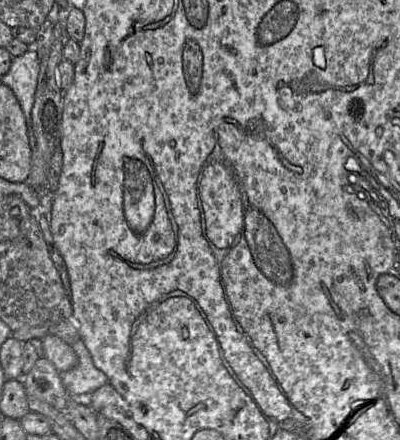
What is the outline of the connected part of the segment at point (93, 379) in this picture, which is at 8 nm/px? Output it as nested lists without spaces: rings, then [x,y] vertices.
[[[82,339],[76,341],[72,347],[78,363],[71,370],[60,372],[60,377],[70,398],[88,398],[95,390],[109,383],[109,380],[107,375],[95,366]]]

